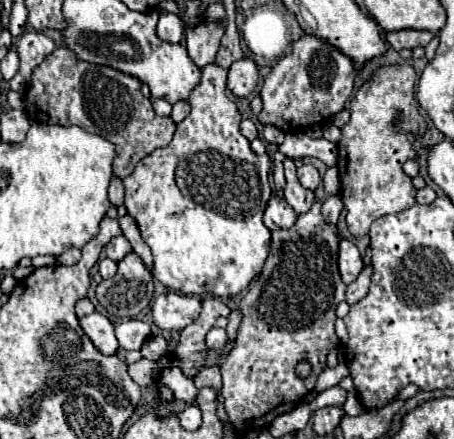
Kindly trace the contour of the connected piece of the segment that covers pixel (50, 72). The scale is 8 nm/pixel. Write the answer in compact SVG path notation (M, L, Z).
M57 46L57 50L33 70L25 94L25 110L35 122L81 126L83 130L113 142L113 172L119 178L129 176L141 158L167 146L175 132L175 122L169 116L157 116L153 112L151 100L141 94L141 82L135 76L123 74L111 66L83 62L65 46Z

